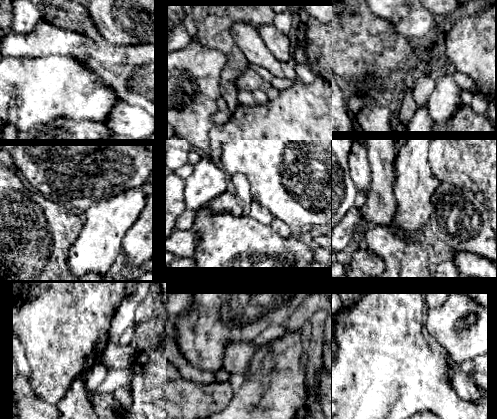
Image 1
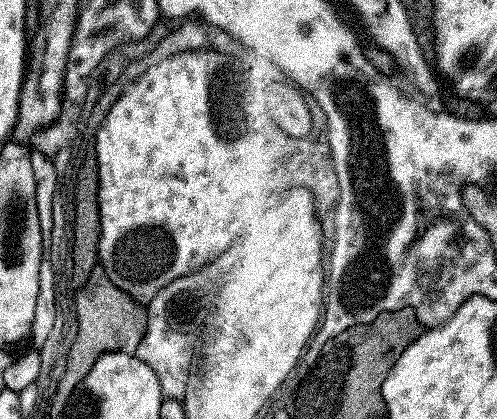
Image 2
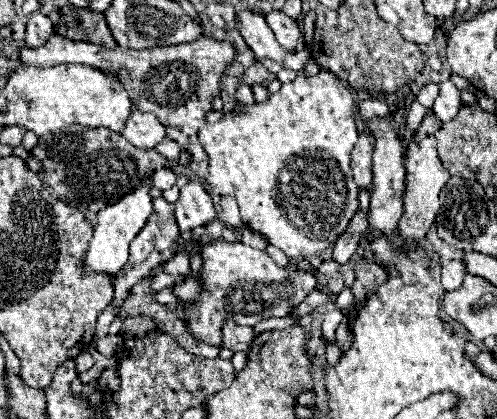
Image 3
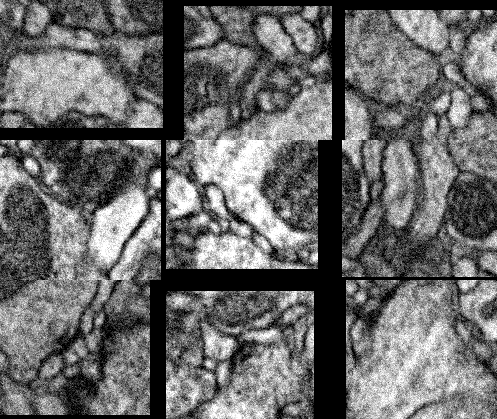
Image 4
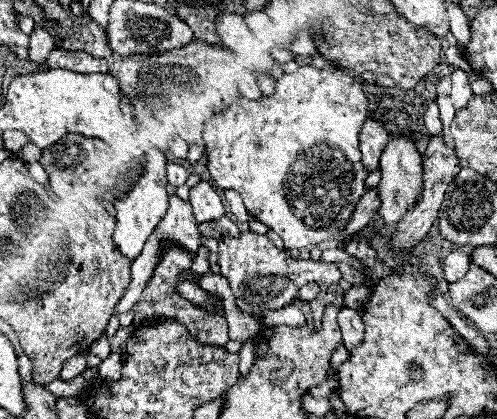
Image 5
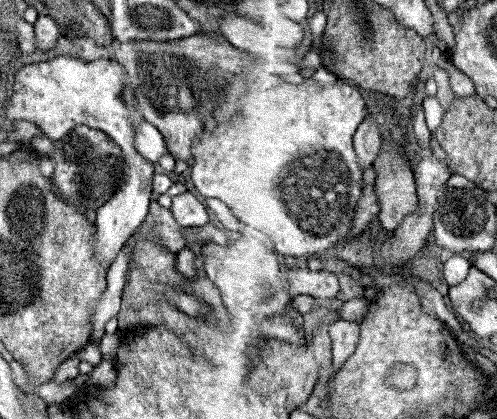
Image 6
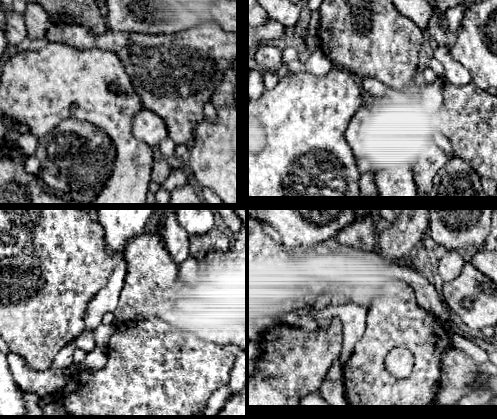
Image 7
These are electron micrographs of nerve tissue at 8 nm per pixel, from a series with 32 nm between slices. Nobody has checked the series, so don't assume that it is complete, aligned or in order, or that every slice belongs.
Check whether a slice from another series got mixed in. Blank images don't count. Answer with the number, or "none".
2

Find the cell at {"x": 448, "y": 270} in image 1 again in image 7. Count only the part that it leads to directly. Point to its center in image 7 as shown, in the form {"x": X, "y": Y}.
{"x": 450, "y": 267}

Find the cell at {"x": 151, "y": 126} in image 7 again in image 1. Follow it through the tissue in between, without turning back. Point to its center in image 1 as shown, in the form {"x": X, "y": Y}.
{"x": 133, "y": 122}

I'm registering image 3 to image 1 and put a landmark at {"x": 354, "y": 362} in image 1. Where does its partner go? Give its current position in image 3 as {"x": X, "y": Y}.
{"x": 366, "y": 346}

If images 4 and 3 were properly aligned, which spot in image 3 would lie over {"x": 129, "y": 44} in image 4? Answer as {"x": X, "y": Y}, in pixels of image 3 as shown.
{"x": 132, "y": 57}

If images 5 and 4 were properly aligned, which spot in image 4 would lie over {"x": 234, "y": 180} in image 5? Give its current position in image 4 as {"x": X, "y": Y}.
{"x": 214, "y": 176}

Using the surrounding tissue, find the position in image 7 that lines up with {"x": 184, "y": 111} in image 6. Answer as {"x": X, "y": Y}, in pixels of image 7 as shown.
{"x": 182, "y": 96}

